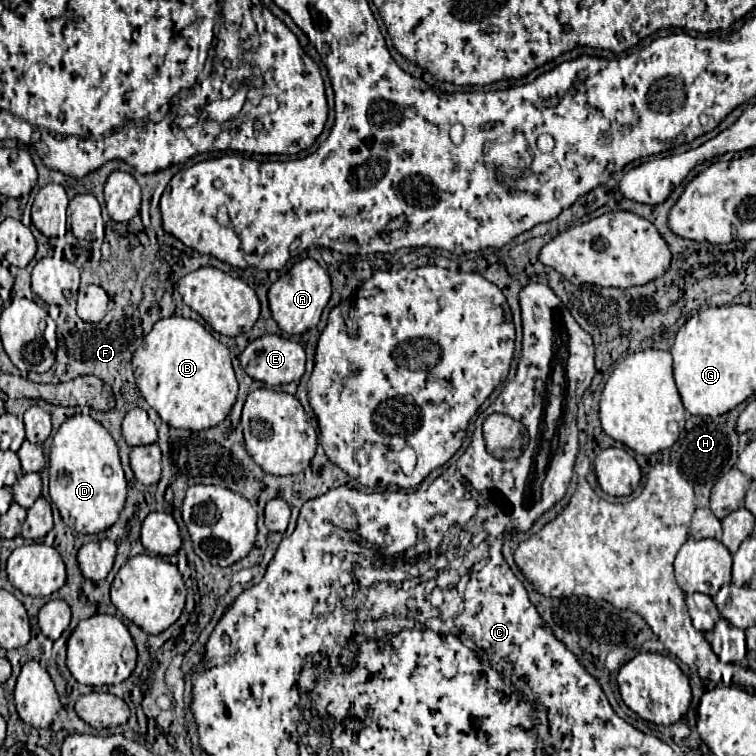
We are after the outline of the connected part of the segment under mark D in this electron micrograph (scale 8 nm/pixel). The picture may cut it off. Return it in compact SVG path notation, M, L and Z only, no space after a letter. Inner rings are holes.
M86 412L74 414L58 428L48 460L50 500L58 508L64 524L80 534L108 530L124 508L126 478L120 466L118 446L106 428Z

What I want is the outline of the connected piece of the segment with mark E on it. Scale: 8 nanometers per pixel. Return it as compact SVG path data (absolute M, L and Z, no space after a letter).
M262 336L246 346L240 356L242 368L266 386L298 382L304 374L306 354L302 344L282 336Z

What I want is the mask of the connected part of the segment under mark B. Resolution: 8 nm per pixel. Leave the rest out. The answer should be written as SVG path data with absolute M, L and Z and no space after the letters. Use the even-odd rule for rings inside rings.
M184 316L158 320L134 352L132 368L144 400L172 428L214 428L230 414L236 402L238 382L232 370L230 350L202 324Z

